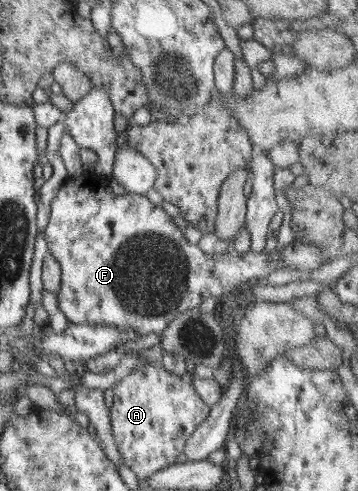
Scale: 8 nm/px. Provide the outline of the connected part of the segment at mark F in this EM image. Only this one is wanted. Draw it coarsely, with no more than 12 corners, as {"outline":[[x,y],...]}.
{"outline":[[69,176],[51,201],[57,307],[161,335],[277,267],[294,242],[205,253],[144,195]]}

